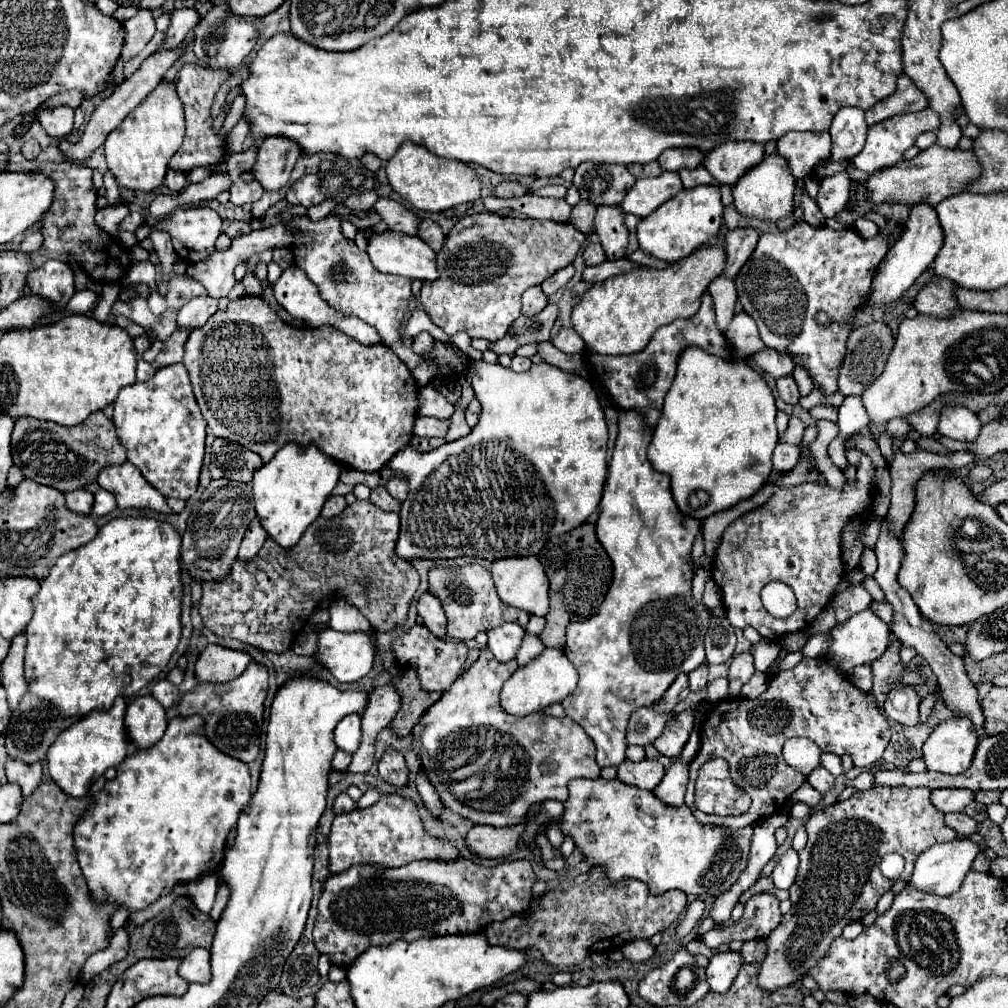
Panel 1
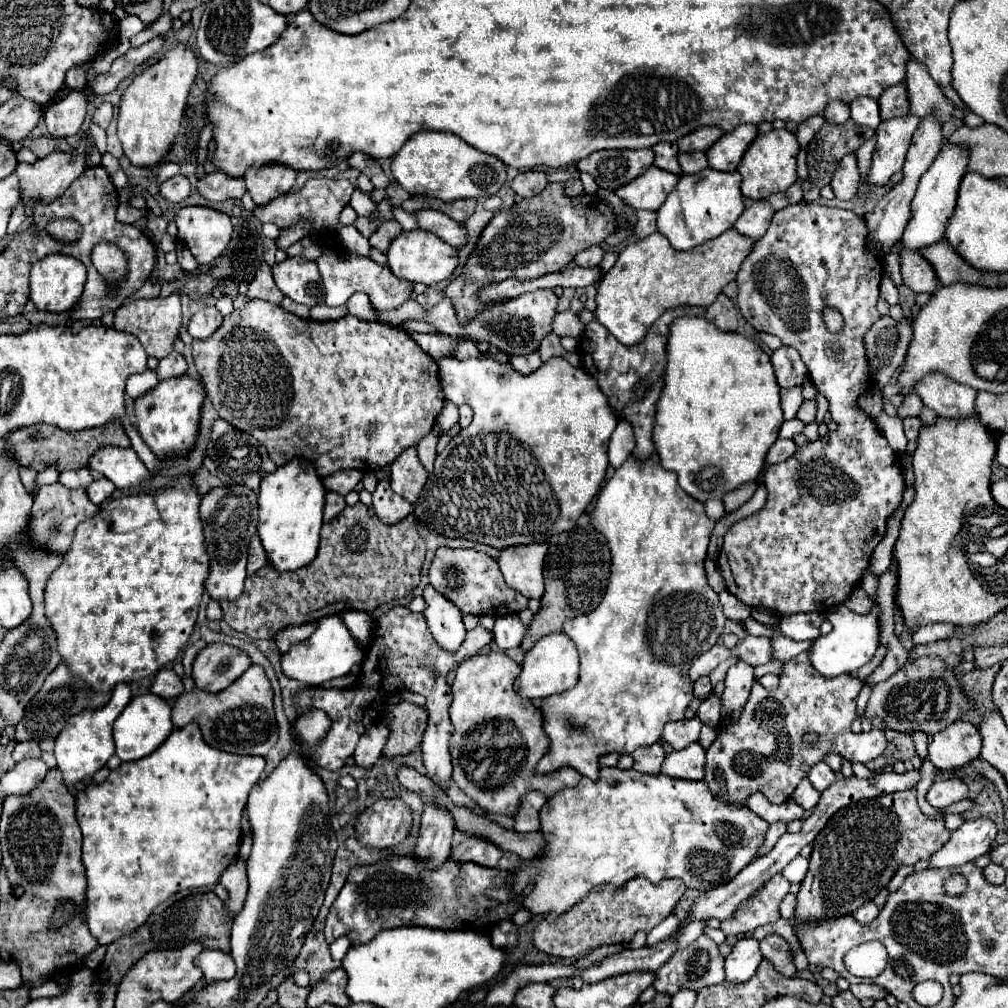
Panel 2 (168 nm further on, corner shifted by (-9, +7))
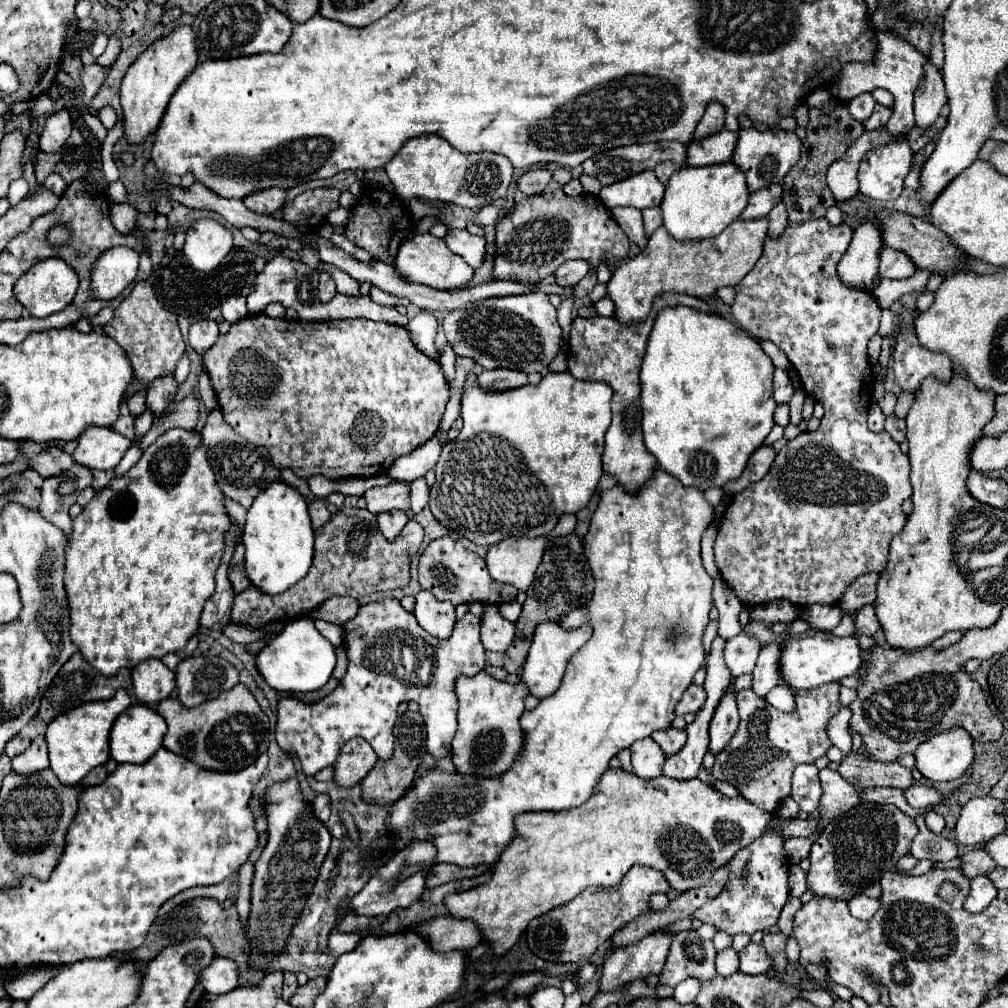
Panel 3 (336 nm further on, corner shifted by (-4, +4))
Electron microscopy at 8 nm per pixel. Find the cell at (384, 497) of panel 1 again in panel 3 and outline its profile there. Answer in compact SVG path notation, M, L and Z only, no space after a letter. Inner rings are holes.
M390 510L390 512L382 512L376 516L378 520L378 530L382 532L382 536L386 540L394 540L398 538L398 534L402 532L402 528L408 524L408 516L400 510Z

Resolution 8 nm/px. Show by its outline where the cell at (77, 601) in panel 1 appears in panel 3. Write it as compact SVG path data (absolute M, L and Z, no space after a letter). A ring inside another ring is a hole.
M172 428L158 436L156 442L152 442L138 464L130 468L126 474L112 478L108 486L102 488L100 496L94 496L90 504L84 506L80 516L74 520L72 534L68 536L68 546L66 546L66 594L70 602L70 636L74 644L82 650L84 660L90 662L98 672L104 676L114 676L120 668L134 668L136 664L148 660L148 658L163 658L168 652L178 652L186 646L186 642L196 634L200 628L200 614L206 604L206 600L214 594L214 576L220 566L222 554L224 554L224 544L226 544L226 532L230 528L230 514L226 510L226 496L222 494L216 474L210 466L208 460L208 450L202 446L200 432L196 430L186 430L186 428Z

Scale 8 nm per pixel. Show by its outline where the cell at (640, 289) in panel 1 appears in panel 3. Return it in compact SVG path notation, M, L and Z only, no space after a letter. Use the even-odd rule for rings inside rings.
M766 218L736 220L716 238L698 242L678 242L670 238L664 226L660 226L650 236L648 246L638 256L618 266L612 280L608 282L608 296L614 302L614 318L628 324L646 320L654 298L662 292L680 292L704 298L712 296L722 286L736 286L760 258L766 234Z

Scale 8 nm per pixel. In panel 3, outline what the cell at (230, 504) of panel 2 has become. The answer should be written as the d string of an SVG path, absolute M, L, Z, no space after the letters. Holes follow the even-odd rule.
M232 522L232 528L230 528L230 534L226 534L226 552L224 552L224 558L222 558L222 564L218 568L218 574L216 574L216 594L206 602L204 606L204 612L200 616L200 624L204 628L210 628L210 630L222 630L228 622L230 622L230 610L232 610L232 600L234 600L234 592L232 592L232 586L228 580L228 562L234 554L234 546L236 546L236 536L238 536L238 528L236 524Z

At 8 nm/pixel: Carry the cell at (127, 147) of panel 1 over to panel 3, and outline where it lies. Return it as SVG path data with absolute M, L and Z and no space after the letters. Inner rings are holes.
M192 26L174 28L170 34L150 44L136 58L136 62L128 68L120 86L120 104L126 120L126 138L130 140L130 144L144 140L156 130L172 94L184 82L184 78L196 68L196 64L198 64L198 50Z

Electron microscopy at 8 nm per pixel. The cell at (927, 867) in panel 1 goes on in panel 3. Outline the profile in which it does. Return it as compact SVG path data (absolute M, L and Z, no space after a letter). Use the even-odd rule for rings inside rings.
M990 796L972 798L964 804L958 824L956 842L964 846L978 846L990 842L1006 830L1006 804Z

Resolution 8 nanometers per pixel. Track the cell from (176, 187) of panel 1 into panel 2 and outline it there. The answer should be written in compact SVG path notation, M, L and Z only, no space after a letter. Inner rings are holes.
M175 175L161 183L161 195L173 203L183 201L189 195L189 181L183 175Z

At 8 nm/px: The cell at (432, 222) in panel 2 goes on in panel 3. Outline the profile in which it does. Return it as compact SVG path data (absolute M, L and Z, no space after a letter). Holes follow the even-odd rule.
M450 230L450 234L444 238L448 248L456 254L460 254L472 268L480 268L486 254L486 238L484 236L472 236L466 230Z

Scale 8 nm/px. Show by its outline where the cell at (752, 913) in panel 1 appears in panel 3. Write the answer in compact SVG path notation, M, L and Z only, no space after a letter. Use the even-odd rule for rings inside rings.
M776 828L764 832L752 846L738 850L734 858L726 864L728 870L734 868L734 876L728 872L728 882L724 890L708 900L702 908L698 908L692 918L700 922L714 924L718 930L728 932L730 936L734 934L754 934L758 930L768 930L770 926L776 924L782 906L788 900L788 870L790 862L784 852L784 842L786 836L782 836ZM748 870L748 878L742 880L738 878L738 872Z

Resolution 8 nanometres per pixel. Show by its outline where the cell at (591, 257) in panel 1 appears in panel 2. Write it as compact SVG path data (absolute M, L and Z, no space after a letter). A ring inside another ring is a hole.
M599 245L589 247L589 249L581 251L581 253L575 257L575 265L579 265L579 267L595 267L595 265L601 263L603 255L605 255L605 251L603 251Z

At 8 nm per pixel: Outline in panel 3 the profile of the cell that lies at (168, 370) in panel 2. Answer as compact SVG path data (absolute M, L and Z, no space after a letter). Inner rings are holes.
M174 376L158 378L158 382L154 380L154 384L150 386L148 396L146 396L146 408L148 408L154 416L162 414L162 412L168 408L168 404L172 402L176 390L178 390L178 386L176 386Z

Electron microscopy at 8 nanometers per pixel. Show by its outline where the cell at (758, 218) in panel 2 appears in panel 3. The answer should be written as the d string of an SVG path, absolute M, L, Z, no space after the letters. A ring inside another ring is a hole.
M766 186L766 190L758 190L750 194L748 206L744 208L740 218L766 218L766 214L782 200L782 186Z

